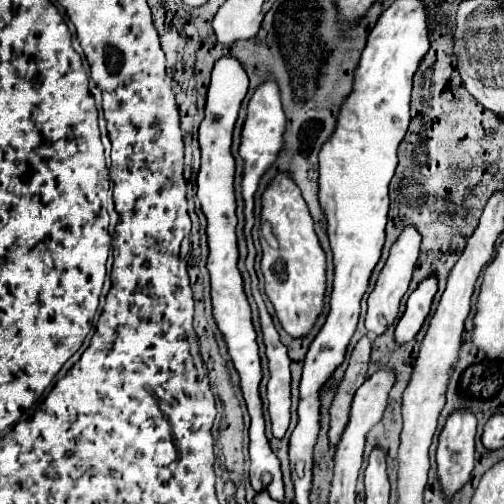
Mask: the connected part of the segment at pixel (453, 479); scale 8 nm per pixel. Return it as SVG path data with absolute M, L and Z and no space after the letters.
M456 411L448 417L436 449L438 481L446 501L450 501L460 491L460 487L470 479L474 467L474 437L476 437L476 417L470 411Z

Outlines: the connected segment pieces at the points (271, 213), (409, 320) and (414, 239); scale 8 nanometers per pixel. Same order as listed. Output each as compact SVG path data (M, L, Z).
M276 173L262 193L262 221L272 225L272 233L278 245L270 245L260 239L262 245L262 273L266 279L264 291L276 309L276 315L292 337L306 335L324 305L326 291L326 255L314 233L314 221L308 213L308 205L298 191L298 185L290 175Z
M428 277L408 297L406 311L400 317L400 321L396 325L396 331L394 331L396 343L402 345L402 343L408 343L408 341L412 341L416 337L416 333L420 331L424 319L430 313L430 305L432 305L434 295L436 295L436 279L434 277Z
M406 225L400 233L400 237L396 239L396 243L392 245L390 249L390 255L378 275L378 281L368 297L368 311L366 311L366 329L374 335L382 335L388 325L394 323L396 315L398 315L398 309L400 309L400 299L404 297L404 293L408 291L408 285L410 285L410 279L412 279L412 271L414 271L414 265L416 265L416 259L420 255L420 245L422 245L422 235L418 233L416 227L410 227Z

